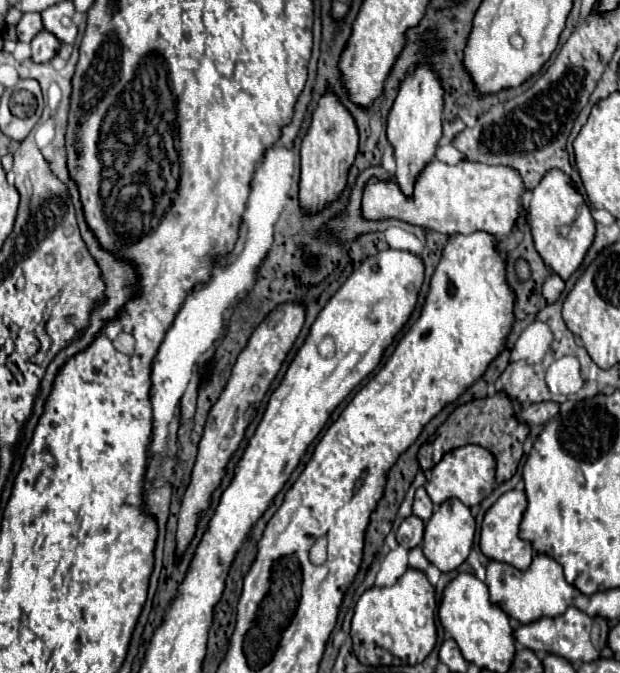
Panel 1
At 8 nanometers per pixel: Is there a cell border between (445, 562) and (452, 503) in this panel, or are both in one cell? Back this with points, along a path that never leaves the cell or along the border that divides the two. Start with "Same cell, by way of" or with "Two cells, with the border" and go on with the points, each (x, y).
Same cell, by way of (443, 561), (459, 515)

